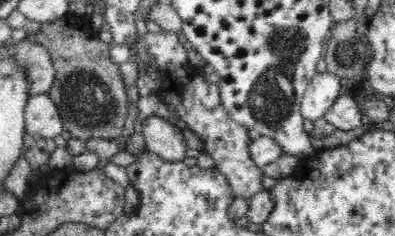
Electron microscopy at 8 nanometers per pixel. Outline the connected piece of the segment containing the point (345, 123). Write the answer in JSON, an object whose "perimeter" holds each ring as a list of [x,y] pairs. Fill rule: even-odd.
{"perimeter":[[[343,94],[336,99],[336,103],[323,115],[323,117],[340,131],[356,129],[366,125],[365,118],[356,100],[352,96]]]}

